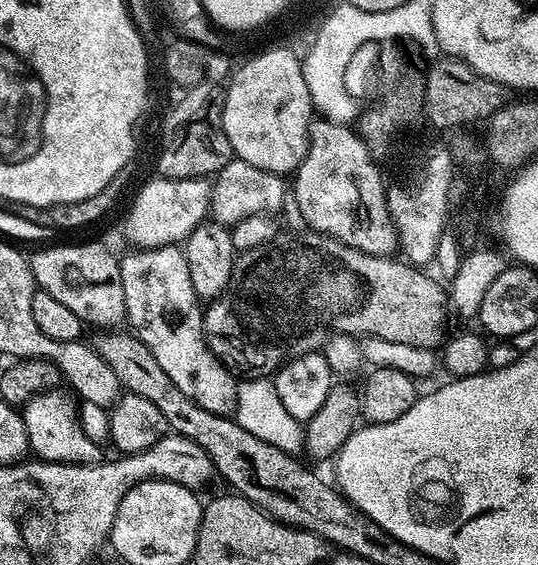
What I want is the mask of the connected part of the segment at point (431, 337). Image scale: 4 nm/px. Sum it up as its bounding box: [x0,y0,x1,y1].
[203,229,449,377]

